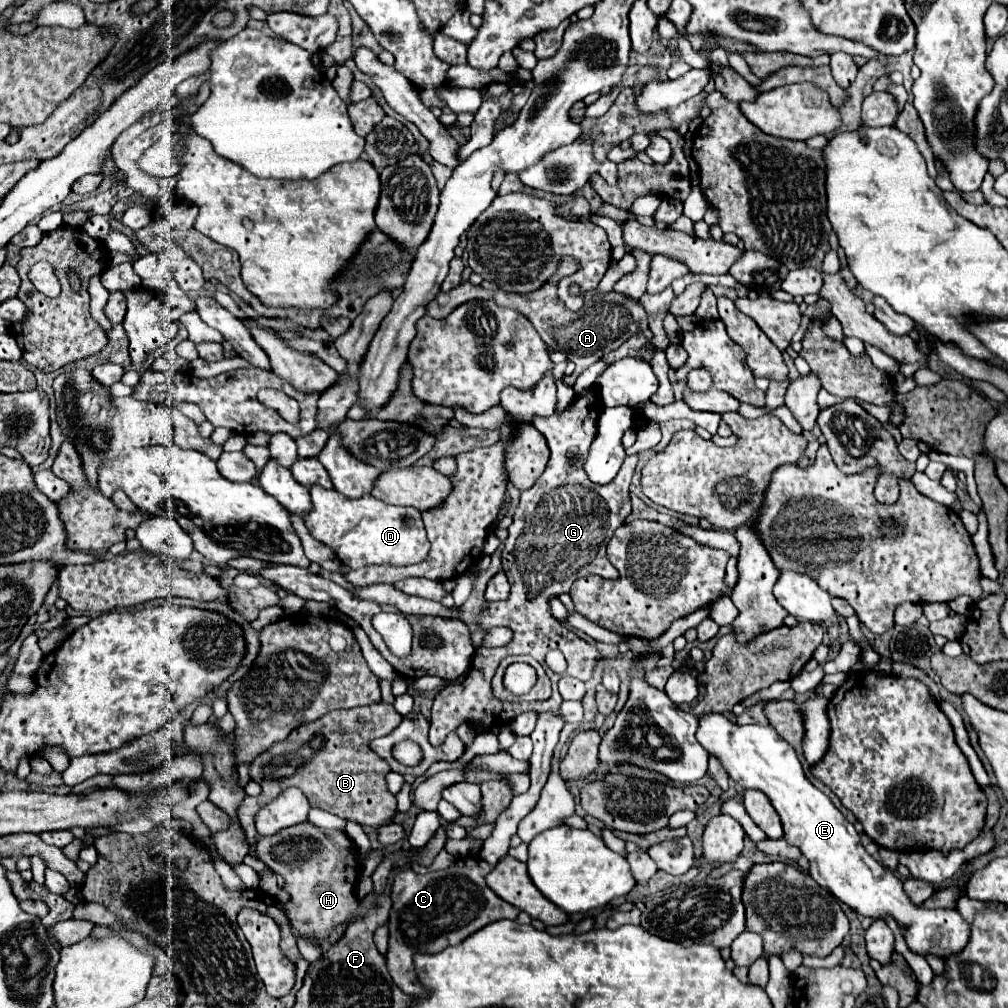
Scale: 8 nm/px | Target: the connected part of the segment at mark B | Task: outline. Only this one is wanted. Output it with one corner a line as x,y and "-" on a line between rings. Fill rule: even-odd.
382,701
368,707
342,709
338,713
342,715
342,721
338,723
338,731
332,731
328,739
326,717
320,717
318,721
300,725
288,739
274,743
250,763
250,779
260,783
262,795
244,797
242,805
238,805
238,819
248,833
252,847
256,841
254,813
288,787
302,789
310,807
324,809
358,825
378,825
396,815
396,797
386,789
390,767
368,747
368,743
396,729
402,717
392,705

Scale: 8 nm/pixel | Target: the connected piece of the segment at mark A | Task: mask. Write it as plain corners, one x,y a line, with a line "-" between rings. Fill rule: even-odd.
562,257
554,277
542,289
538,289
534,293
526,293
526,295
518,295
518,293
512,295
512,293
506,293
506,291
501,289
494,291
494,289
480,287
480,285
472,285
470,281
464,281
462,285
454,287
452,291
446,291
446,293
440,291
438,297
432,303
428,303
428,315
434,317
434,319
444,319
458,305
462,305
464,301
480,299
494,300
498,305
502,305
502,307
516,307
520,313
524,313
532,321
534,329
540,333
542,341
550,347
550,351
566,353
568,359
578,365
576,371
582,373
586,367
590,367
592,363
600,361
610,351
618,349
632,335
644,331
648,327
648,315
646,315
644,307
640,305
640,301
630,301
628,297
622,297
620,293
614,293
614,291
598,293
596,299
584,303
578,313
566,309
566,305
562,305
562,301
558,299
556,287
558,287
558,281
562,277
572,275
578,269
580,269
578,261
574,261
572,257

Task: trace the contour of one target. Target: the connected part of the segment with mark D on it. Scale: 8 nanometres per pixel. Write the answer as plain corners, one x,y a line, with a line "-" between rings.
320,485
310,489
310,497
314,505
306,517
310,535
328,545
350,569
360,569
366,565
414,565
424,561
430,551
422,515
418,515
418,511
412,507
386,505
372,495
364,495
362,499
348,499
338,491
326,491

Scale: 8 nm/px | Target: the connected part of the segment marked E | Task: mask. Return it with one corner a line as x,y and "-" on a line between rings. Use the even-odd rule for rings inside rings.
708,713
700,719
700,727
696,733
696,739
700,741
700,745
704,749
708,749
710,755
716,755
720,759
720,763
724,765
724,769
728,771
728,775
742,787
754,787
762,793
768,795
768,799
772,801
774,809
778,811
782,825
784,825
784,839
798,847
802,851
802,855
810,861
810,877
824,889
828,889
840,903
848,905
854,913
870,917
870,919
886,919
892,917
898,927
902,927
902,937
908,945
908,949
916,955
926,957
928,953
938,955
942,959
948,959
954,953
960,953
968,941
970,941
970,925
962,919
962,915
956,909
926,909
920,905
914,905
910,901
910,897
904,893
902,887
902,879
898,875
894,875
894,871
886,869
882,863
878,863
872,855
866,853
866,849
860,843
860,835
856,833
854,825
846,821
846,817
832,805
832,801
820,791
816,789
804,775
802,765
796,757
796,751
790,749
790,745
786,745
786,741
782,741
782,737
778,737
778,733
770,727
770,725
736,725
730,723
724,715
720,713

